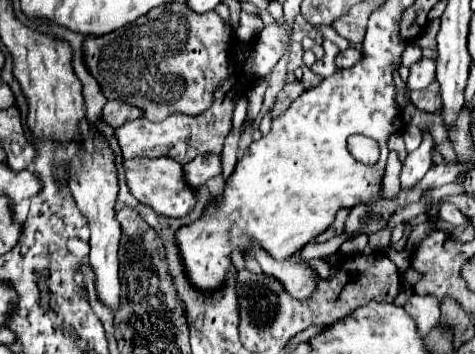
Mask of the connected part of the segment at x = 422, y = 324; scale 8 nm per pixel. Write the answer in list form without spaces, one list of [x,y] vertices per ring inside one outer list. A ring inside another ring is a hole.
[[[414,294],[408,300],[408,304],[404,306],[404,310],[414,318],[414,322],[418,326],[418,334],[422,334],[422,338],[426,338],[430,334],[430,330],[440,320],[440,304],[438,304],[438,300],[434,296]]]

